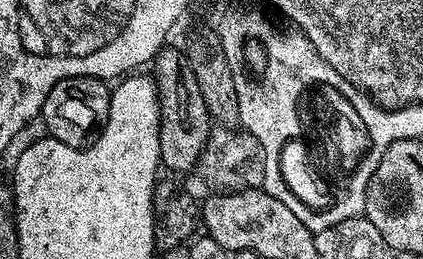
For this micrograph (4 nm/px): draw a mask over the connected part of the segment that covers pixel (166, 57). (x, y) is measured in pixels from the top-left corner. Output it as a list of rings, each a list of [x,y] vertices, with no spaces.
[[[166,46],[157,53],[151,65],[151,79],[157,85],[157,154],[160,163],[173,172],[189,173],[197,164],[205,143],[211,139],[207,102],[203,102],[195,74],[180,47]]]

